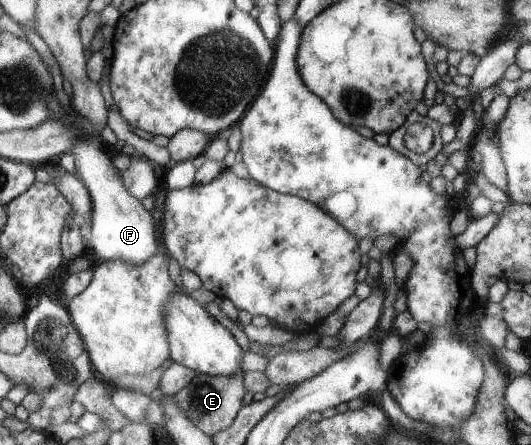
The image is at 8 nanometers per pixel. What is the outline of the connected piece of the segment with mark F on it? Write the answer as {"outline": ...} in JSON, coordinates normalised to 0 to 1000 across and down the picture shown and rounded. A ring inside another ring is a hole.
{"outline":[[[158,308],[132,342],[141,355],[147,400],[169,427],[175,452],[175,494],[171,533],[160,548],[171,557],[183,580],[196,587],[235,587],[243,596],[266,596],[296,575],[303,557],[303,530],[296,526],[292,494],[284,476],[250,443],[228,411],[224,382],[215,378],[211,355],[185,319],[186,308]]]}

